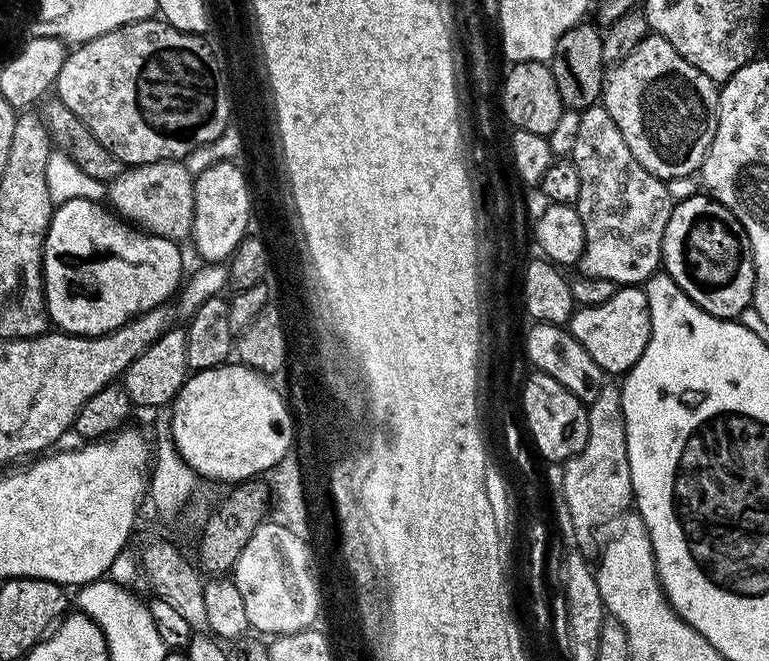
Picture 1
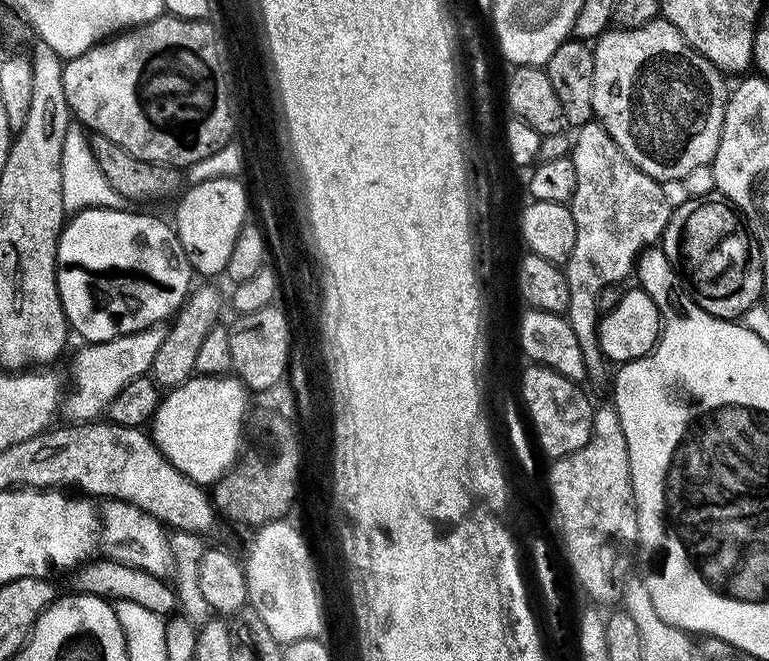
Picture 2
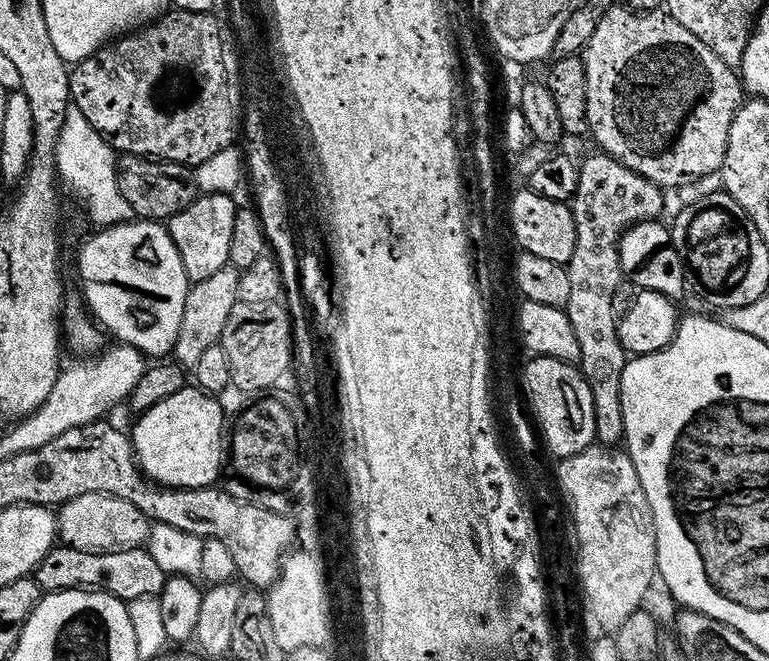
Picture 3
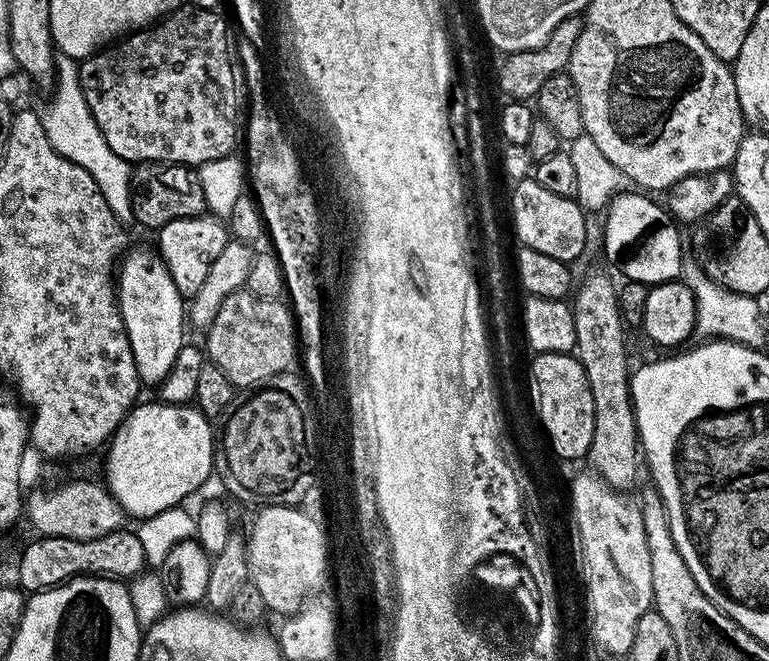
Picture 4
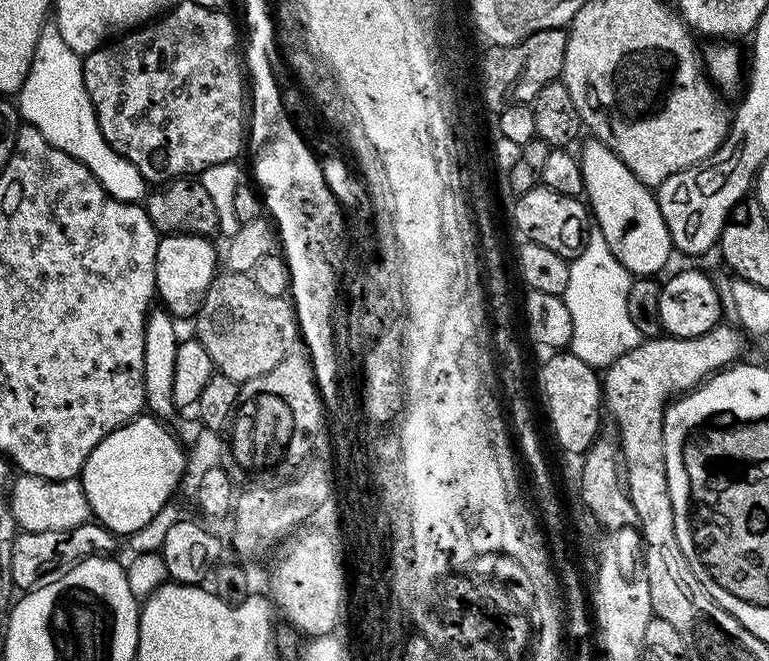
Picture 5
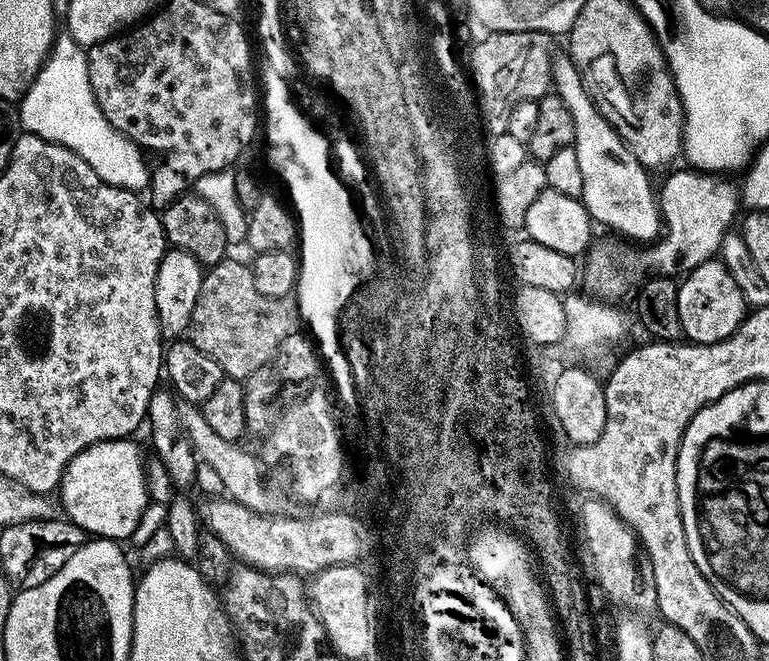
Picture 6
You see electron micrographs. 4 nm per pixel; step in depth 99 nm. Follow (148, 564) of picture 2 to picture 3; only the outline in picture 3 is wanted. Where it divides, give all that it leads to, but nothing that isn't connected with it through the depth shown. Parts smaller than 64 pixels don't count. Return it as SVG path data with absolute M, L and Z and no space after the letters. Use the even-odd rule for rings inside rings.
M78 494L78 498L70 498L65 504L59 505L56 512L56 531L61 545L74 550L87 552L112 552L116 548L138 548L147 545L150 521L126 498L118 498L110 494Z

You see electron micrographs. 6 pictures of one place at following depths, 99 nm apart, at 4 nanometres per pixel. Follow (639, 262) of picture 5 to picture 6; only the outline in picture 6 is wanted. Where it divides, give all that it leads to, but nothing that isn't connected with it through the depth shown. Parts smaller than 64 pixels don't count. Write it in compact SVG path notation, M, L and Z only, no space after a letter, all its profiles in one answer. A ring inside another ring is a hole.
M557 55L553 59L552 84L555 95L566 102L570 115L574 117L574 147L578 154L578 166L582 170L582 199L593 221L621 232L624 235L621 237L632 242L655 241L662 232L662 208L657 193L654 188L652 192L652 184L648 181L649 169L640 165L614 126L602 118L567 55Z

